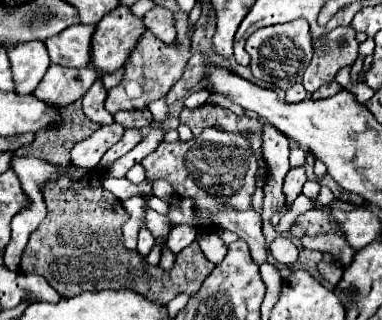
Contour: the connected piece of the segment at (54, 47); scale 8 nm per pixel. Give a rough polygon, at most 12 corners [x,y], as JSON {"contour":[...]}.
{"contour":[[72,25],[46,39],[50,61],[90,67],[94,25]]}

